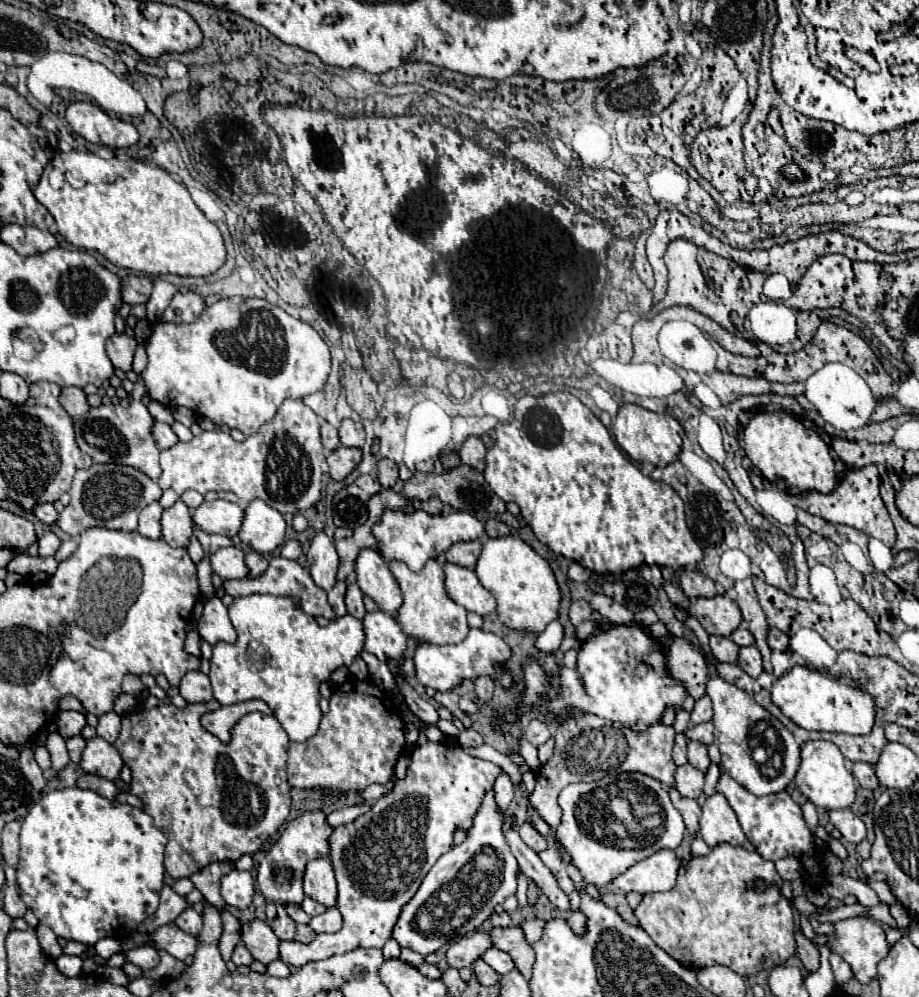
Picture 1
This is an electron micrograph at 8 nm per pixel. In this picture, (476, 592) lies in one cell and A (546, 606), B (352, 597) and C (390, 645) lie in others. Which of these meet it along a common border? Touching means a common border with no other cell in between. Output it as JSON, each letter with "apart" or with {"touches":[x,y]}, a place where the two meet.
{"A":{"touches":[486,589]},"B":"apart","C":"apart"}

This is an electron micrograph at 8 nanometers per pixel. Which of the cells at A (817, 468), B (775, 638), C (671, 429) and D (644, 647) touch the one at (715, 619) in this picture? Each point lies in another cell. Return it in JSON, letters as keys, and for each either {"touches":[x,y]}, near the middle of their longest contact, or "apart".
{"A":"apart","B":"apart","C":"apart","D":"apart"}

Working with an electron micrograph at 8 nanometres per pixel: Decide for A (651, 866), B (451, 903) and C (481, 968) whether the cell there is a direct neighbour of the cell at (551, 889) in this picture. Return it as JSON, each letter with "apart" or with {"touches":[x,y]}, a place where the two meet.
{"A":"apart","B":{"touches":[509,846]},"C":"apart"}

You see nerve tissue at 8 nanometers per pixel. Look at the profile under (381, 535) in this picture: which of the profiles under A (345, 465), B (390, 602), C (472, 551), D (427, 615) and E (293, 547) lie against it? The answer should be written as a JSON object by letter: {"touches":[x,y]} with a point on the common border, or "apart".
{"A":"apart","B":{"touches":[382,557]},"C":{"touches":[459,541]},"D":{"touches":[409,567]},"E":"apart"}

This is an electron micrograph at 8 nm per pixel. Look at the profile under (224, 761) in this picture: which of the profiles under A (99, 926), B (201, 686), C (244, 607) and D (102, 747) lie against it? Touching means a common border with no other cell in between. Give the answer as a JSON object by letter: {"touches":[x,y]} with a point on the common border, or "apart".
{"A":{"touches":[166,835]},"B":{"touches":[200,702]},"C":{"touches":[281,726]},"D":{"touches":[118,752]}}

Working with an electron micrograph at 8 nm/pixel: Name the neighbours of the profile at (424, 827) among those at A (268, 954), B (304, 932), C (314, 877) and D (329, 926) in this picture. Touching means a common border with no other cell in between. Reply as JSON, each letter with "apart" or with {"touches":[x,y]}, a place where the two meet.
{"A":{"touches":[278,950]},"B":{"touches":[304,942]},"C":{"touches":[335,880]},"D":{"touches":[342,923]}}

